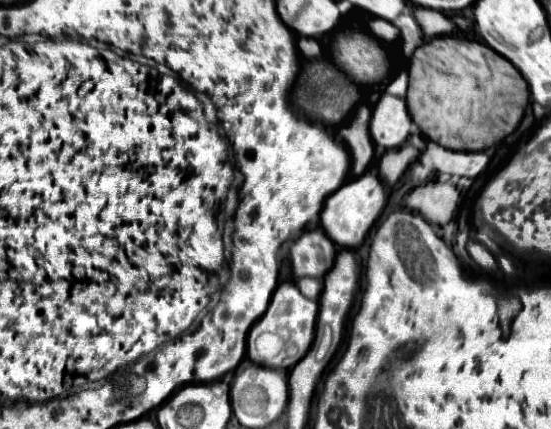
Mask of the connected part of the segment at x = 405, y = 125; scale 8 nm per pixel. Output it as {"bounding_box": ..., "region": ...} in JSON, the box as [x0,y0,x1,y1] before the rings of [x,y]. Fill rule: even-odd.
{"bounding_box":[371,93,411,149],"region":[[[383,93],[371,115],[371,137],[377,145],[393,149],[405,143],[411,131],[411,117],[403,99]]]}

